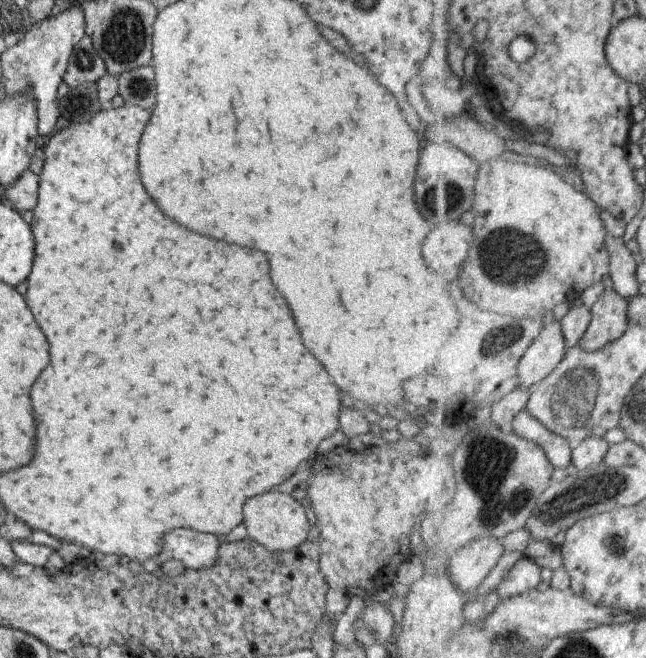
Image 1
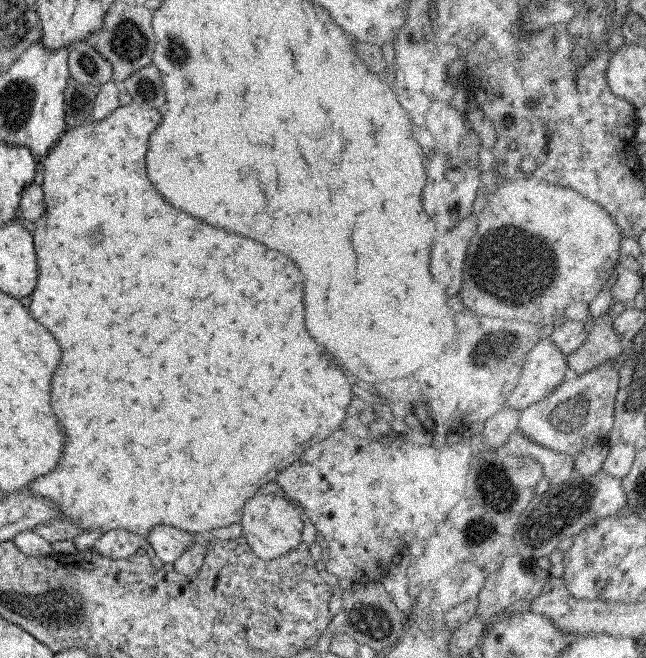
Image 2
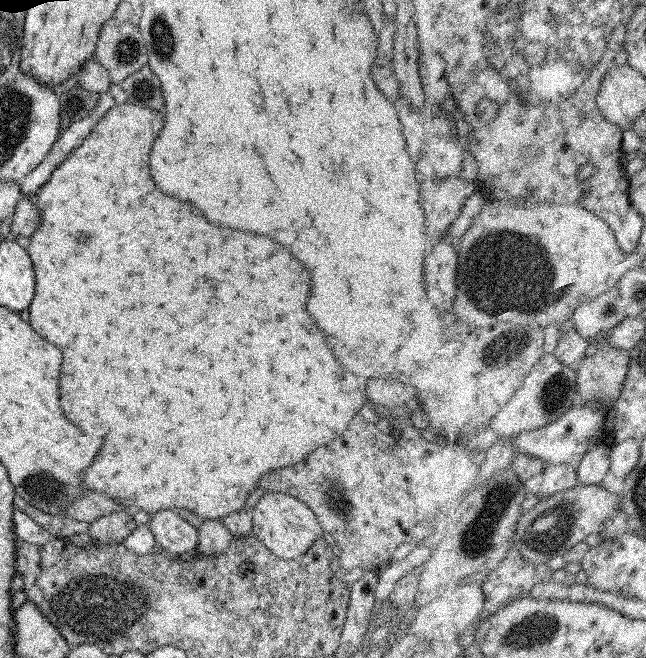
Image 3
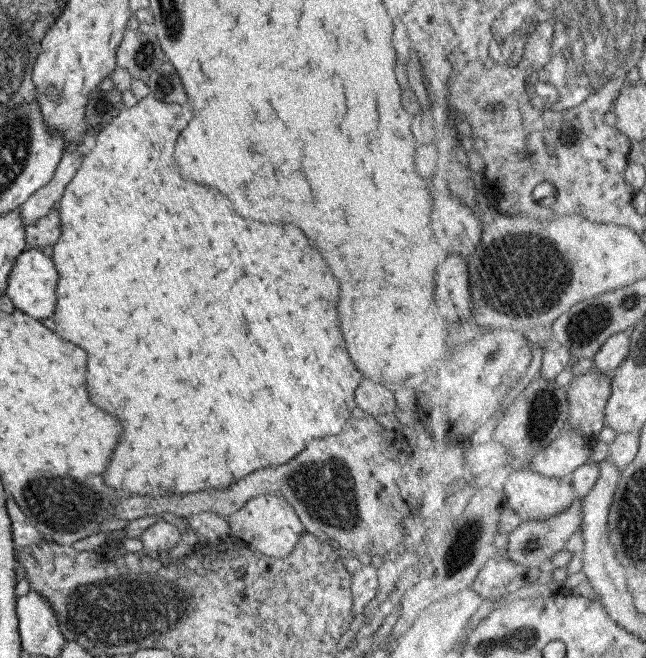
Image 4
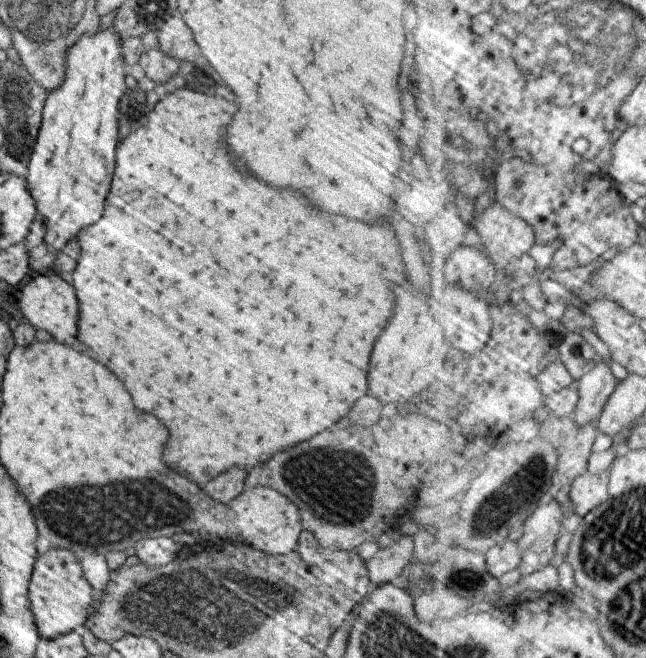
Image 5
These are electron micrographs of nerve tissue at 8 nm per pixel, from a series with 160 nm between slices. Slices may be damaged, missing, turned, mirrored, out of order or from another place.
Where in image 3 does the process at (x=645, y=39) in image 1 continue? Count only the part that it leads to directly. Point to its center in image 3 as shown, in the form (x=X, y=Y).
(x=625, y=95)

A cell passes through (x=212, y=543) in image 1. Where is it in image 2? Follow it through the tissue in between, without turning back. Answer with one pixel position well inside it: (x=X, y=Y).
(x=167, y=543)

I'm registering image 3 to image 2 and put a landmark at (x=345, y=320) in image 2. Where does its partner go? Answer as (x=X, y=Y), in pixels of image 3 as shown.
(x=334, y=323)

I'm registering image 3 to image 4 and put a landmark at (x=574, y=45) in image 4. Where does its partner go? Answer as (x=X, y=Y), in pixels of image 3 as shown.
(x=563, y=48)

